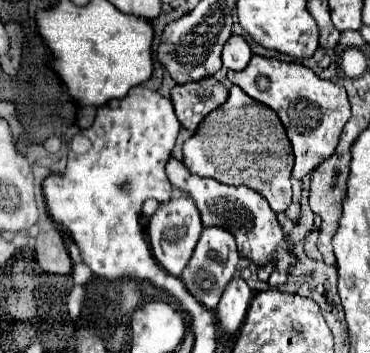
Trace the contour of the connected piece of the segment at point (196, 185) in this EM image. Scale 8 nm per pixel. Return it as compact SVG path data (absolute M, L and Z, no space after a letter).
M171 157L167 161L165 169L167 169L167 177L169 177L171 185L185 191L185 193L189 193L189 197L195 201L205 227L217 225L217 227L223 227L223 229L231 231L237 239L239 253L249 257L257 265L265 265L267 261L277 259L277 269L271 275L271 287L279 287L279 285L285 283L287 269L289 269L293 257L287 251L283 231L277 223L277 213L271 211L267 201L261 195L257 195L257 191L251 191L245 185L229 187L229 185L223 185L215 179L201 179L197 175L191 175L191 171L187 171L187 167L175 157Z

